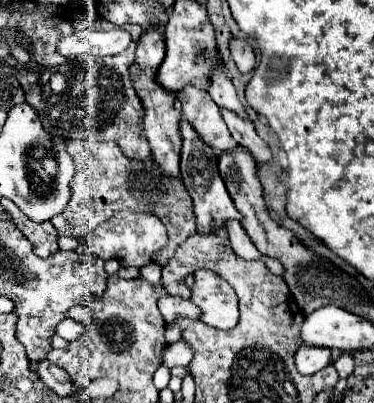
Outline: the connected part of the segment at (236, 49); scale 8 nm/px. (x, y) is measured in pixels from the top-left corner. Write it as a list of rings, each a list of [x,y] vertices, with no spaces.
[[[235,37],[229,41],[229,47],[231,47],[231,55],[233,55],[239,71],[241,71],[241,73],[249,73],[249,71],[253,69],[253,65],[255,65],[253,47],[251,47],[247,41],[235,39]]]

